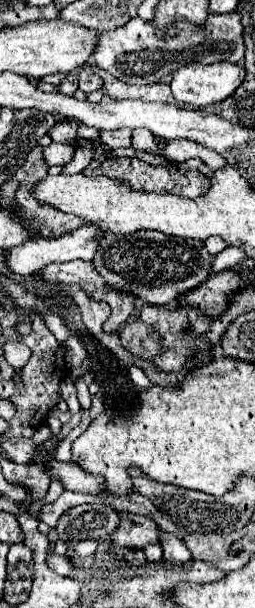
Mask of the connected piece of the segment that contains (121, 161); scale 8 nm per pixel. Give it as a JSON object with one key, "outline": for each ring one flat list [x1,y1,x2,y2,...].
{"outline":[[101,144,95,146,97,150,97,156,95,160,83,170,83,174,87,176,95,176,95,174,105,174,105,176,111,176,111,178,121,178,121,180,127,180,133,188,141,188,141,190,147,190,147,192,171,192,171,194,181,194,181,196,187,196,187,198,195,198,195,196,201,196,205,190,207,190,207,178,201,174,201,172,179,172,177,168,173,166,151,166,139,158,115,158,115,160,107,160,105,158,105,148]]}

